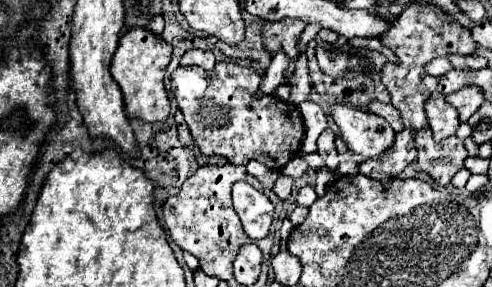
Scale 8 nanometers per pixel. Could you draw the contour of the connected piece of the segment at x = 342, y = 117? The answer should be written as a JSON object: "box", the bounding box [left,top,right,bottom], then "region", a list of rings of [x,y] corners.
{"box":[329,104,395,158],"region":[[[331,104],[329,112],[341,130],[345,146],[363,158],[379,158],[395,138],[389,122],[367,110],[347,104]]]}

